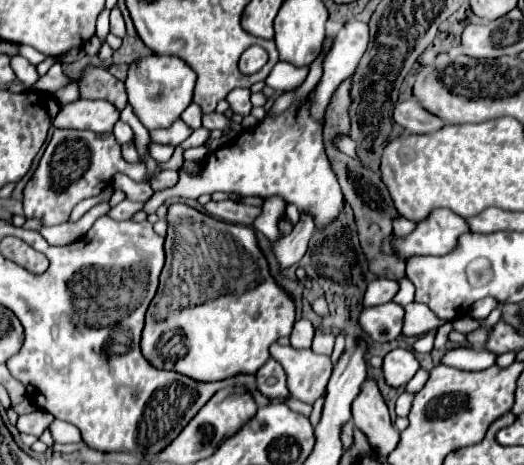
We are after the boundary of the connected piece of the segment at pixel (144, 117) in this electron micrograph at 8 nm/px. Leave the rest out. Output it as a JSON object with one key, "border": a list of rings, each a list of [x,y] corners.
{"border":[[[149,55],[129,67],[125,87],[129,93],[129,103],[135,115],[139,117],[139,121],[147,129],[163,129],[163,127],[169,127],[173,121],[177,121],[183,109],[191,103],[195,81],[197,81],[197,75],[179,57]]]}

